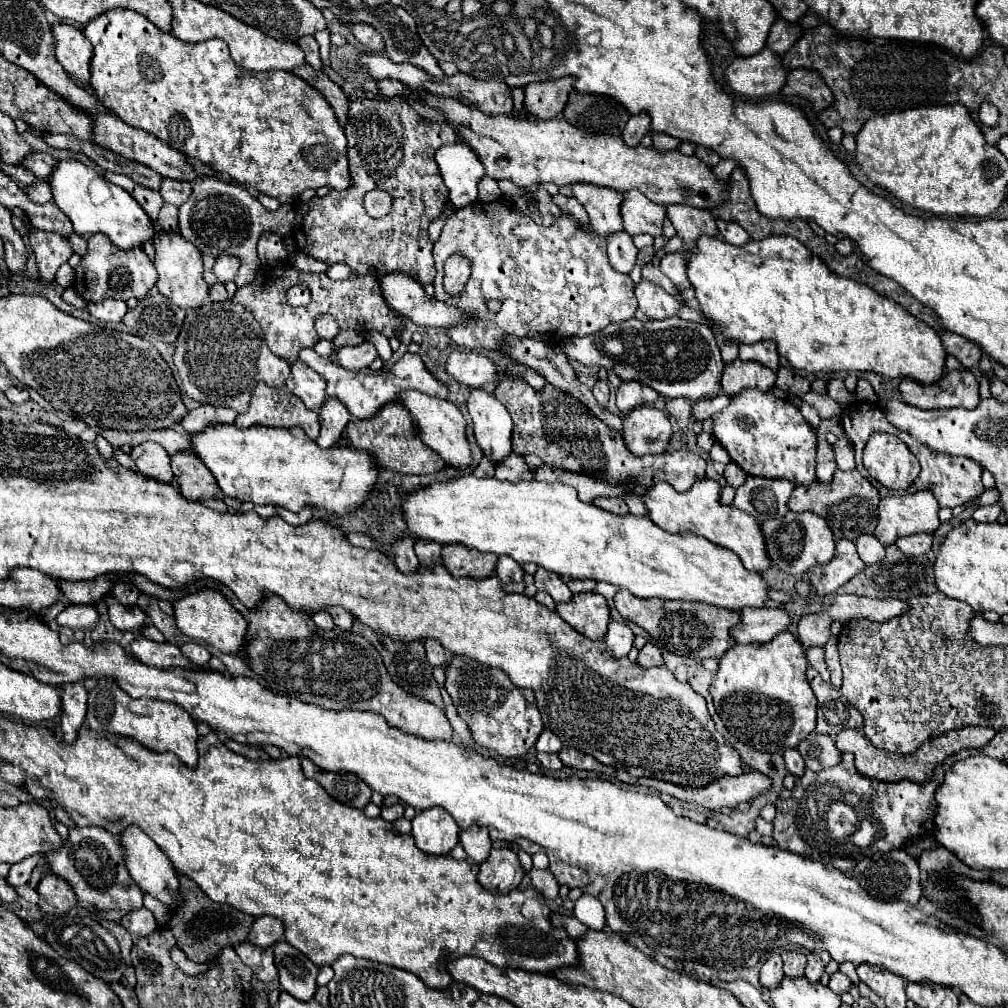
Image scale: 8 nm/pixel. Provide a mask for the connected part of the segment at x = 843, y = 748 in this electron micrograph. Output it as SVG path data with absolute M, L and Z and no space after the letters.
M969 726L969 728L963 728L963 730L955 730L951 734L941 734L939 738L931 740L927 746L921 746L915 754L905 754L905 756L875 748L871 744L871 740L865 736L863 730L843 730L835 738L835 744L837 744L839 752L853 752L855 766L863 776L871 776L871 778L885 780L885 782L897 782L897 780L905 778L905 780L923 784L933 776L933 770L937 766L941 766L949 756L957 754L963 748L983 748L995 734L997 732L993 728L989 728L989 726Z

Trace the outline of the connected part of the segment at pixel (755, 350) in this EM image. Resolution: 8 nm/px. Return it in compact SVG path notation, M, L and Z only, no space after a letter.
M761 340L757 344L741 344L739 346L739 358L741 360L755 360L761 362L763 366L777 370L779 368L779 354L777 354L777 346L771 340Z

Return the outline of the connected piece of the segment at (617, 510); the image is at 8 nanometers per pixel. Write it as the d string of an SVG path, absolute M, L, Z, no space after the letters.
M601 496L601 498L595 498L593 504L599 506L601 510L607 510L607 512L613 512L613 514L629 514L629 508L627 508L625 500L621 500L621 498Z

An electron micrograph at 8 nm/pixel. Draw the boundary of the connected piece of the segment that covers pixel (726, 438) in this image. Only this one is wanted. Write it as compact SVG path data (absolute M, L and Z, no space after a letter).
M745 390L745 394L737 394L725 410L713 414L713 422L713 436L729 452L731 460L749 476L781 478L797 486L817 482L817 434L801 416L799 406L791 400L777 398L773 392Z

